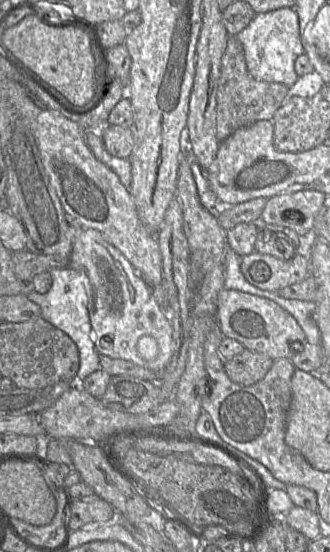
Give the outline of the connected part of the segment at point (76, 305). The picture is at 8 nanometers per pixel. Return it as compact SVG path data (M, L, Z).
M67 266L49 271L52 278L51 288L45 294L30 290L27 298L36 303L41 309L41 317L67 334L76 344L79 352L78 383L100 368L99 353L93 341L92 327L88 313L88 294L86 277L79 271Z

